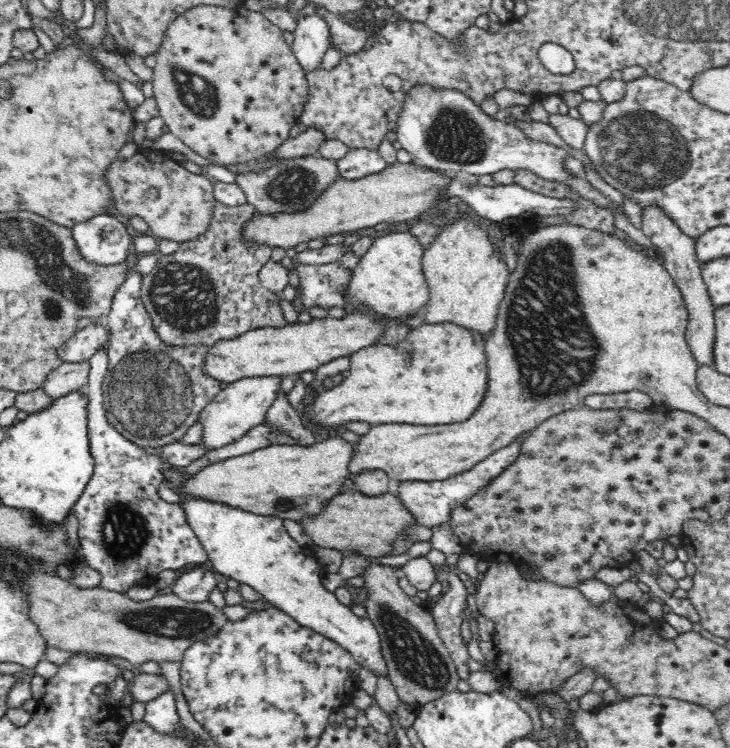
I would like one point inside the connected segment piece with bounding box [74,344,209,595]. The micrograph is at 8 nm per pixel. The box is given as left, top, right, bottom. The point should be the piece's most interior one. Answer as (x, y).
(128, 534)

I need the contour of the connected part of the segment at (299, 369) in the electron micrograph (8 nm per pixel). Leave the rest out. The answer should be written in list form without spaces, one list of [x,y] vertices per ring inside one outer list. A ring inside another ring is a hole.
[[[348,312],[343,319],[326,317],[309,323],[293,323],[282,328],[264,327],[249,330],[232,340],[218,340],[208,346],[202,362],[203,374],[218,380],[223,386],[240,382],[244,378],[270,378],[294,376],[307,371],[316,372],[319,366],[338,356],[350,356],[366,346],[376,343],[382,334],[382,325],[370,315]]]

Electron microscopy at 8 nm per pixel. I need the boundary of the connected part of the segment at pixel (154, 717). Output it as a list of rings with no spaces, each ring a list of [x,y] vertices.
[[[172,691],[160,692],[156,698],[148,700],[143,720],[158,732],[174,732],[174,728],[180,726],[180,718]]]

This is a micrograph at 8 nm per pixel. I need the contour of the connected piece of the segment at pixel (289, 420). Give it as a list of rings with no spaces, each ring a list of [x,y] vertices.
[[[281,388],[277,391],[277,398],[268,410],[265,420],[272,426],[284,430],[288,437],[297,440],[301,446],[314,445],[313,432],[302,425],[300,412],[289,402],[288,395]]]

